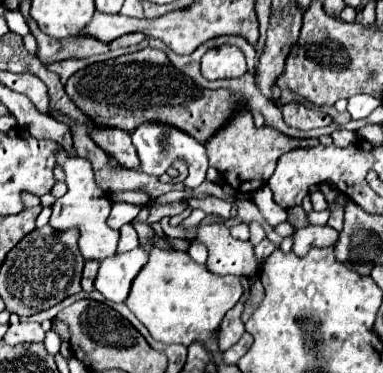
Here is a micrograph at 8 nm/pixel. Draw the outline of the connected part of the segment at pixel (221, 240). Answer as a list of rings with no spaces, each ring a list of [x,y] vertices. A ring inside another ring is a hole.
[[[223,224],[199,226],[197,240],[201,240],[209,250],[207,266],[209,270],[213,270],[213,274],[219,276],[235,274],[247,278],[255,276],[257,260],[255,254],[251,254],[253,252],[251,242],[241,242],[231,238],[227,226]]]

